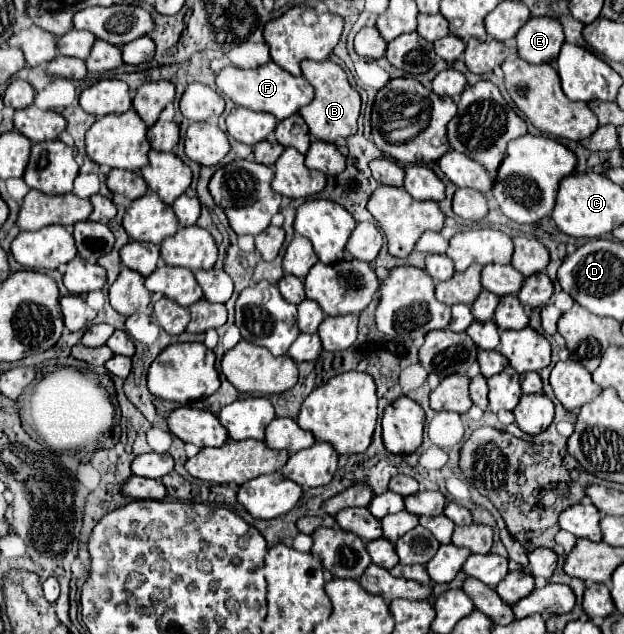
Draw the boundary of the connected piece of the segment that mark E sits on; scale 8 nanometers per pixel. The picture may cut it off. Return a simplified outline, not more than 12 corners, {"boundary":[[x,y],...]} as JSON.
{"boundary":[[530,17],[516,35],[518,55],[550,63],[564,43],[560,21]]}

